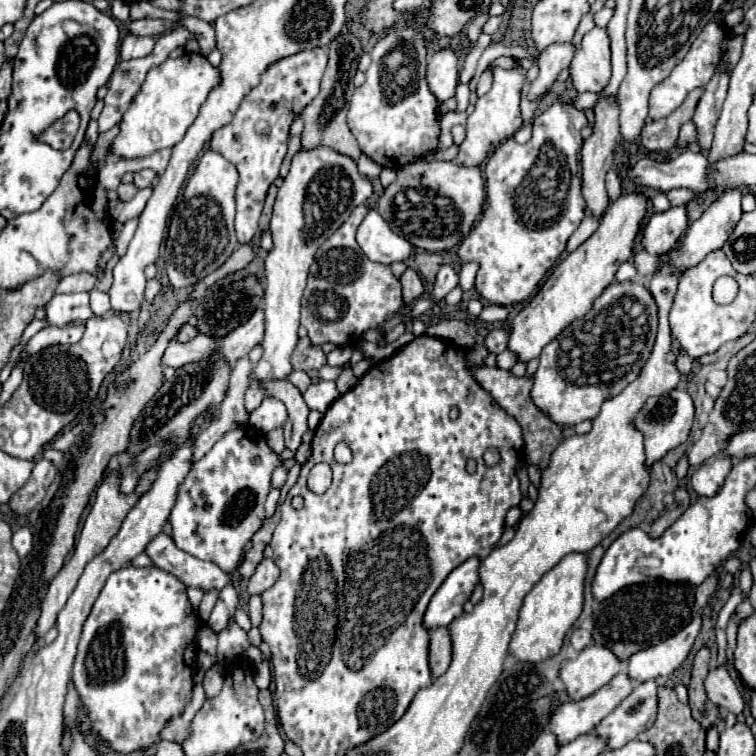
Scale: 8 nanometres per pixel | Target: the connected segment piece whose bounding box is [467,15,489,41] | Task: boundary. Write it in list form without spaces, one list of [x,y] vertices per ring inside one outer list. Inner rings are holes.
[[[481,15],[481,17],[477,17],[477,19],[467,27],[467,39],[469,39],[469,41],[475,41],[475,39],[481,35],[481,25],[487,21],[487,17],[489,17],[489,15]]]

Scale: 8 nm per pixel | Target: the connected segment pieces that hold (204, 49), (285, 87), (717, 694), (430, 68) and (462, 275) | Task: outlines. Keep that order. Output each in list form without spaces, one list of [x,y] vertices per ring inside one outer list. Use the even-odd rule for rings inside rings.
[[[183,15],[181,25],[185,25],[193,33],[203,55],[209,55],[215,49],[215,29],[211,23],[201,21],[199,17],[193,17],[193,15]]]
[[[305,49],[295,55],[283,57],[269,65],[257,87],[253,87],[241,101],[235,117],[217,129],[211,137],[209,147],[231,161],[239,171],[239,183],[235,191],[237,215],[235,233],[237,243],[249,243],[259,231],[259,217],[269,185],[277,179],[281,161],[287,153],[287,137],[293,119],[297,117],[295,105],[309,105],[319,93],[319,81],[327,65],[327,53],[323,49]]]
[[[715,667],[713,671],[709,671],[707,681],[705,681],[705,689],[707,689],[707,697],[719,705],[721,709],[727,709],[735,715],[743,713],[745,701],[737,689],[737,685],[733,683],[733,679],[729,677],[725,667]]]
[[[451,49],[433,53],[427,61],[427,85],[437,101],[447,101],[455,95],[457,87],[457,55]]]
[[[463,263],[461,266],[461,270],[459,273],[459,286],[462,288],[462,290],[468,291],[471,288],[474,287],[475,277],[477,270],[474,269],[475,263]]]

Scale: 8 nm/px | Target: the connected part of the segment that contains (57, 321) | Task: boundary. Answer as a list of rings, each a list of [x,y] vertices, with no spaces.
[[[89,293],[53,295],[45,305],[47,327],[65,327],[69,323],[87,323],[93,317],[89,307]]]

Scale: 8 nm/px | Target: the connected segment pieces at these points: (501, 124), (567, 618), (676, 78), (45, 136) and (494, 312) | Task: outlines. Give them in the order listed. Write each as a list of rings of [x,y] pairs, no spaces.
[[[495,69],[493,71],[491,91],[477,99],[475,111],[467,117],[467,137],[459,145],[459,155],[455,157],[459,165],[479,165],[487,157],[491,145],[513,137],[515,131],[523,125],[521,109],[519,109],[523,83],[525,83],[525,75],[519,75],[519,69]]]
[[[569,553],[533,587],[519,611],[517,627],[509,643],[509,655],[513,655],[521,663],[539,663],[559,653],[565,633],[571,629],[583,609],[585,571],[587,555]]]
[[[711,21],[703,27],[703,31],[697,35],[697,39],[693,41],[689,53],[685,55],[685,59],[671,71],[671,75],[667,79],[663,79],[659,85],[653,87],[651,91],[651,99],[649,99],[649,117],[653,121],[657,119],[663,119],[663,117],[669,117],[683,101],[685,97],[697,89],[697,87],[703,87],[705,85],[705,77],[711,77],[713,75],[713,69],[715,69],[715,61],[721,59],[721,41],[725,39],[725,27],[723,23],[719,21]]]
[[[67,111],[61,119],[47,127],[49,131],[41,133],[37,141],[49,143],[53,149],[67,149],[71,145],[71,137],[77,133],[77,111]]]
[[[487,305],[481,315],[479,315],[479,321],[485,321],[485,323],[493,323],[493,321],[505,321],[509,315],[509,309],[507,307],[499,307],[499,305]]]

